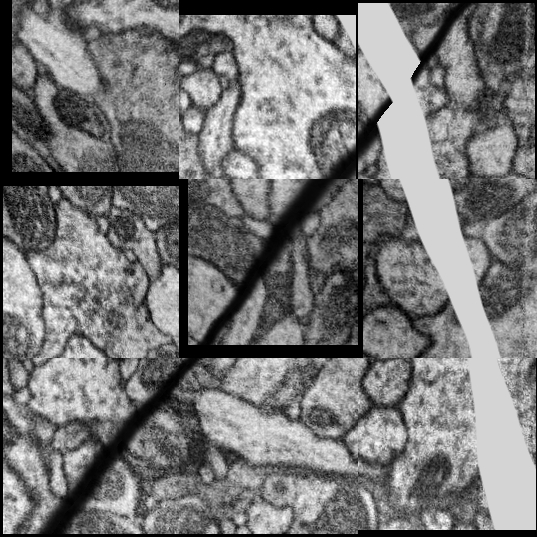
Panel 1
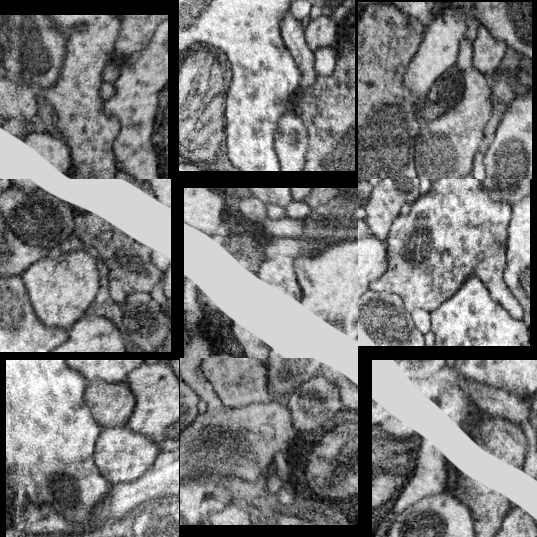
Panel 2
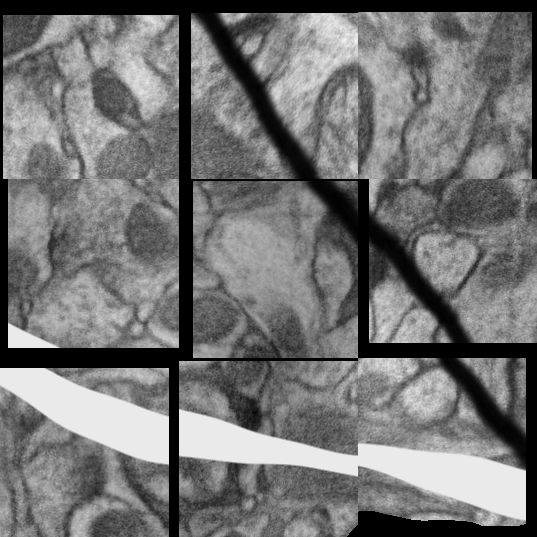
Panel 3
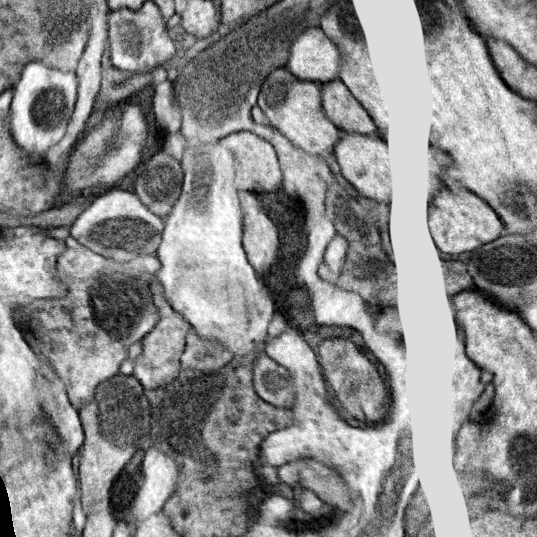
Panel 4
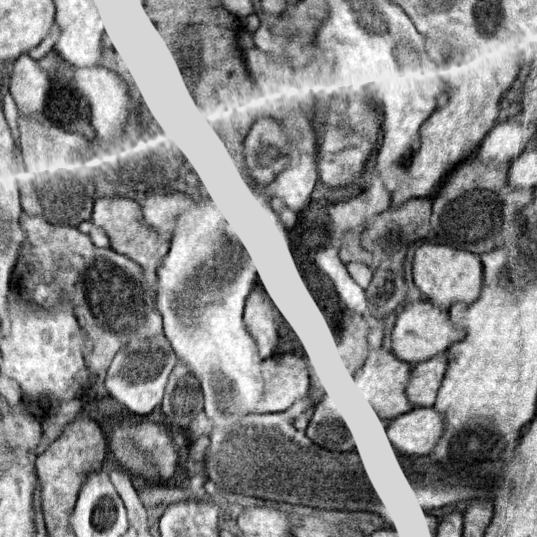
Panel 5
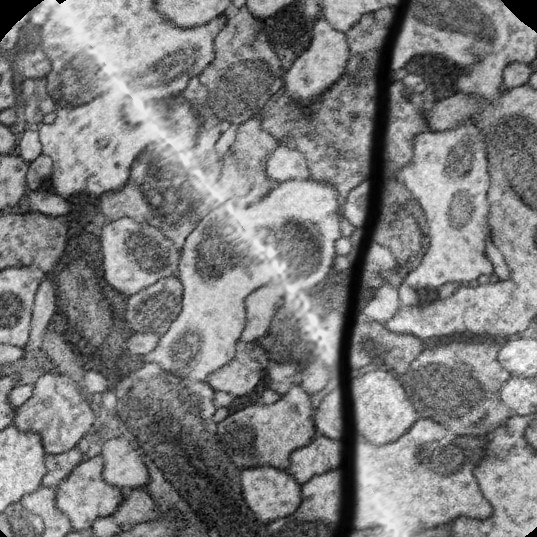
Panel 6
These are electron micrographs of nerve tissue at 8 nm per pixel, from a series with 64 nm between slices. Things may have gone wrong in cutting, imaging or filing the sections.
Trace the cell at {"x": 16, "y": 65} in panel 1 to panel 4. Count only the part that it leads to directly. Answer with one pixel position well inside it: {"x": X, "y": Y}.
{"x": 98, "y": 532}

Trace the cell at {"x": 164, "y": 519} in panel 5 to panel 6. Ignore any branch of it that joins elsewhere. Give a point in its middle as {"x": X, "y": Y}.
{"x": 58, "y": 411}

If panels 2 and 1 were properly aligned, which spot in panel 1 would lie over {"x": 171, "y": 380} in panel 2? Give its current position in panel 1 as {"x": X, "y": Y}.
{"x": 331, "y": 367}

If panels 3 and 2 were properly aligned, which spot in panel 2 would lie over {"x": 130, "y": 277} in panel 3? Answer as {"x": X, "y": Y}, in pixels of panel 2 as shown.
{"x": 432, "y": 286}

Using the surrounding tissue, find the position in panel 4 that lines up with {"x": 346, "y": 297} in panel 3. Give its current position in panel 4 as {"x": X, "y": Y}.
{"x": 264, "y": 215}

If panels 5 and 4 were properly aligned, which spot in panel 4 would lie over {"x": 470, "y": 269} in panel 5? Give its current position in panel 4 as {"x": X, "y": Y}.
{"x": 490, "y": 225}

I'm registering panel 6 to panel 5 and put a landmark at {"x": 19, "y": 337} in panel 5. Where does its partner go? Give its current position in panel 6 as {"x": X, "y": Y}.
{"x": 78, "y": 125}

